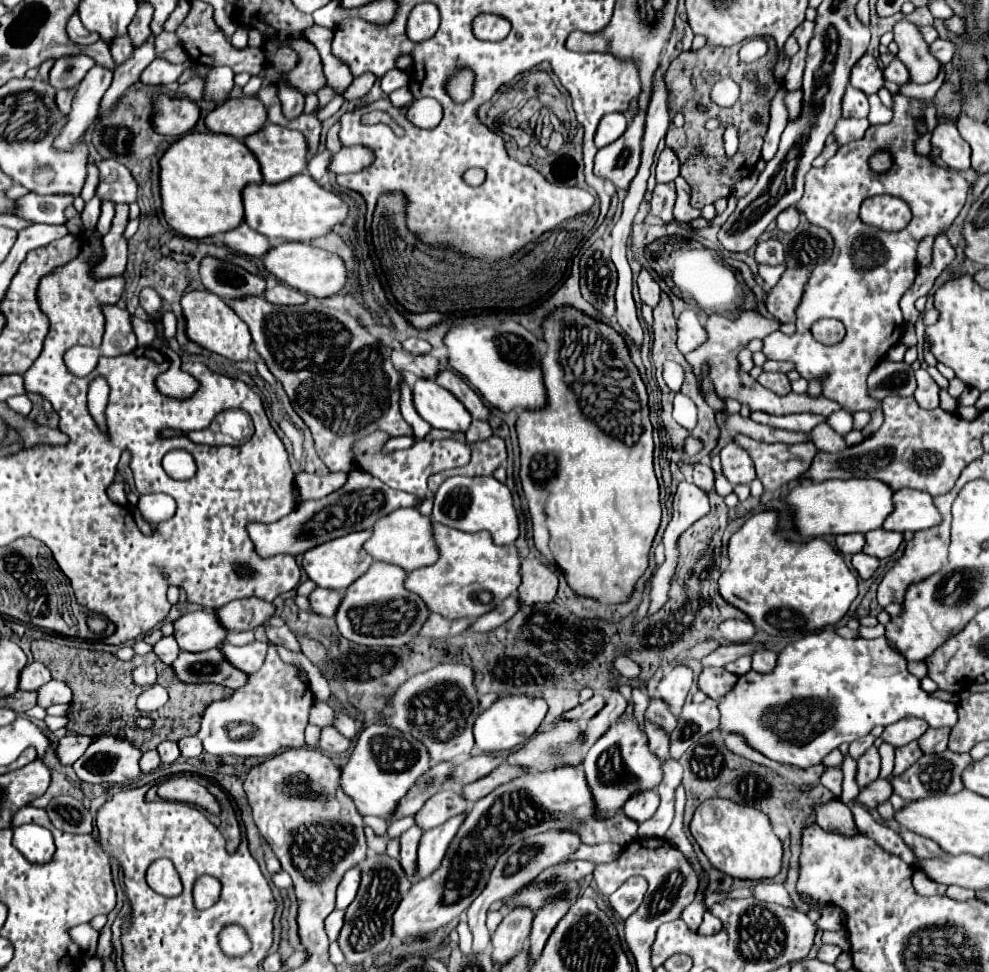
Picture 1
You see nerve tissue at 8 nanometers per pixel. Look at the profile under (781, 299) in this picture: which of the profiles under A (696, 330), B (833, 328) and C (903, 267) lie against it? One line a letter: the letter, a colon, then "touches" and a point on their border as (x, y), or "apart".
A: apart
B: apart
C: touches (800, 301)

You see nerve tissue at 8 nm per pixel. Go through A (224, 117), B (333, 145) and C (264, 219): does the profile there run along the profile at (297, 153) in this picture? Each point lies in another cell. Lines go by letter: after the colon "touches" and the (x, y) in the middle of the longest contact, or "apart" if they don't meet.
A: touches (256, 131)
B: apart
C: touches (283, 180)

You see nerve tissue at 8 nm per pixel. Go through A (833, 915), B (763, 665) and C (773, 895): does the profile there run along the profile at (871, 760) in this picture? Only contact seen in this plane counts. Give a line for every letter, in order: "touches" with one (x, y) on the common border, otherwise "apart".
A: apart
B: apart
C: apart

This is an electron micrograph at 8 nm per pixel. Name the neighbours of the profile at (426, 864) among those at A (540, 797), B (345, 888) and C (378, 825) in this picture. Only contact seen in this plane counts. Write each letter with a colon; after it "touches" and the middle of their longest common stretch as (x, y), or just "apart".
A: touches (446, 851)
B: apart
C: apart

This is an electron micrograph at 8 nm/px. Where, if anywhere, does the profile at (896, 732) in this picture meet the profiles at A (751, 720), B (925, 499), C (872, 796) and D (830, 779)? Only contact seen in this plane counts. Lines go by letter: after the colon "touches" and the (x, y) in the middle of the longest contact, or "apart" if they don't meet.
A: touches (909, 716)
B: apart
C: apart
D: apart

